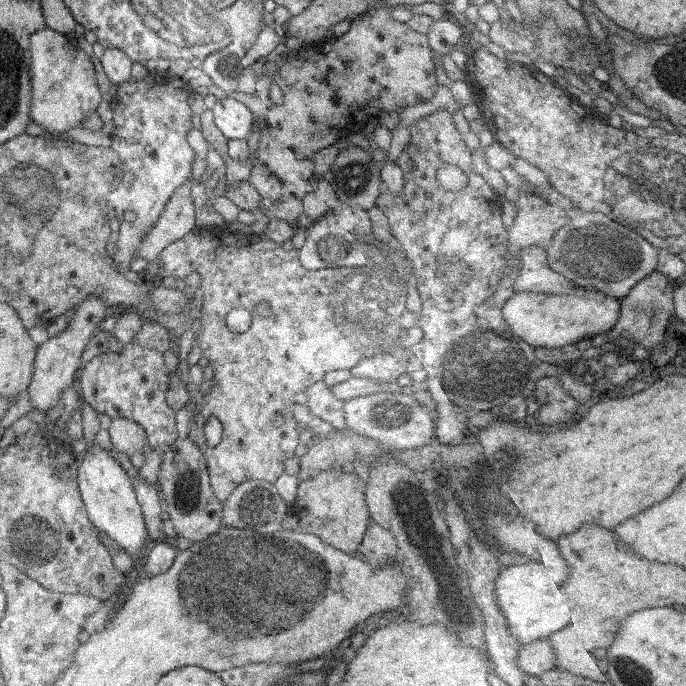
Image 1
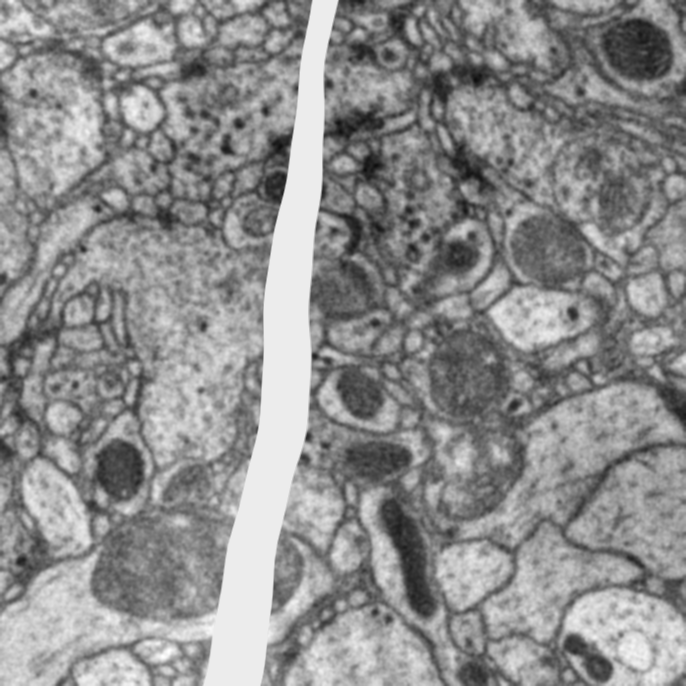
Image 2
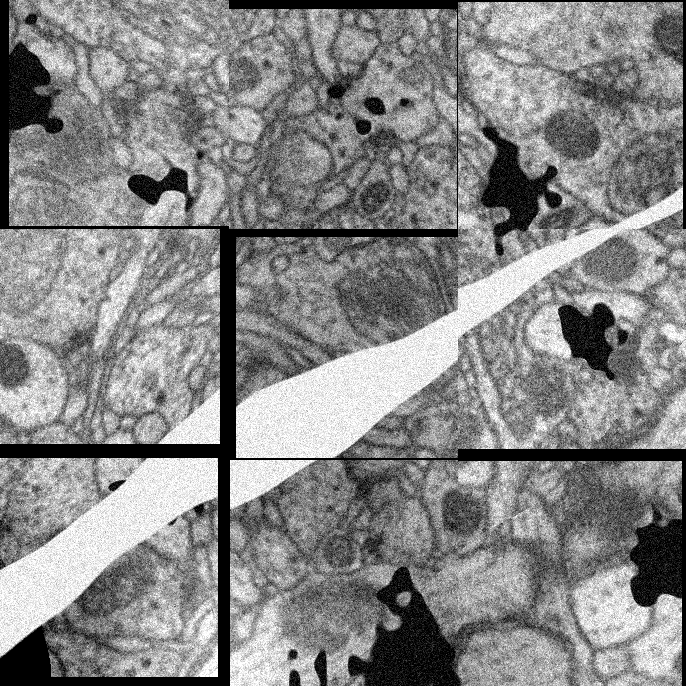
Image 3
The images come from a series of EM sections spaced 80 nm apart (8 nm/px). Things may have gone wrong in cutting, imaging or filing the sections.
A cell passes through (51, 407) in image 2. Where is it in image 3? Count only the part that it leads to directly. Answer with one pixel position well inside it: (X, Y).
(151, 431)

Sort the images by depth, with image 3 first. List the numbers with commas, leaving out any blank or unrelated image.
3, 1, 2

